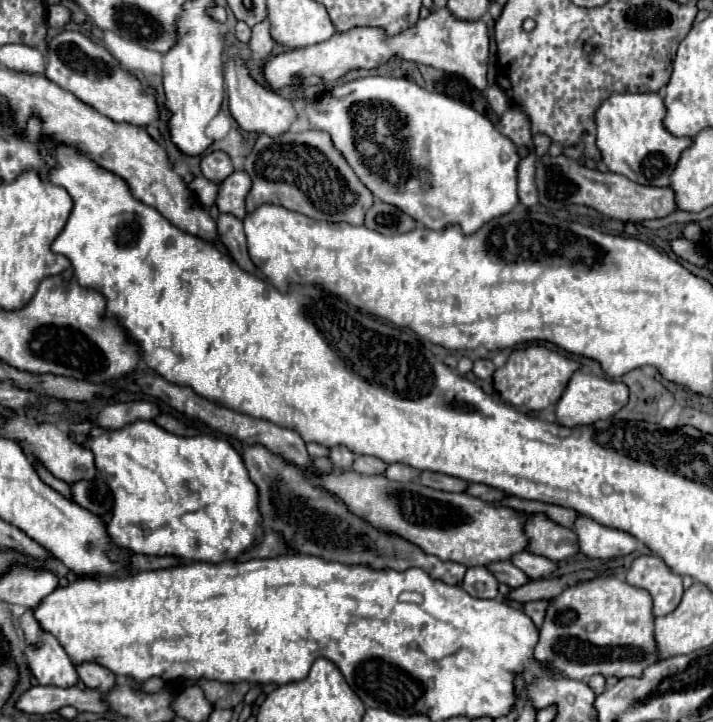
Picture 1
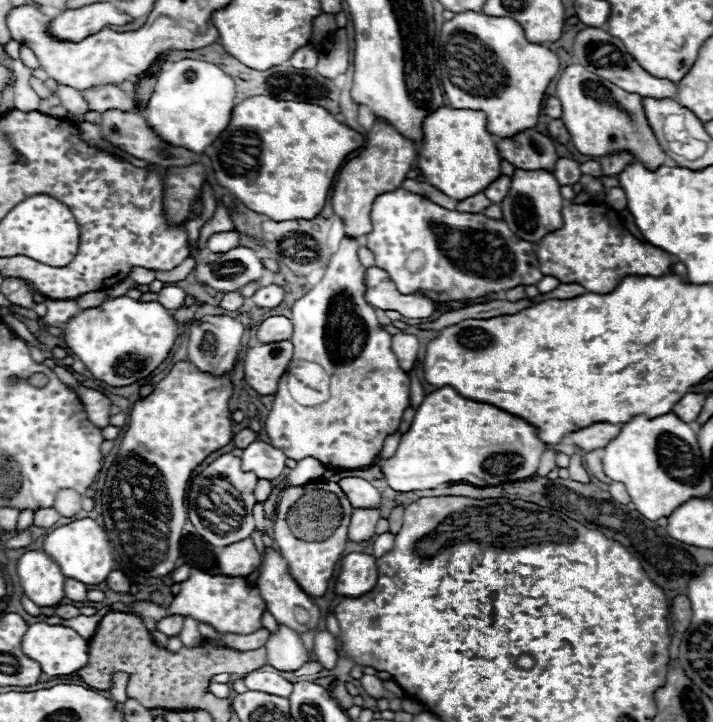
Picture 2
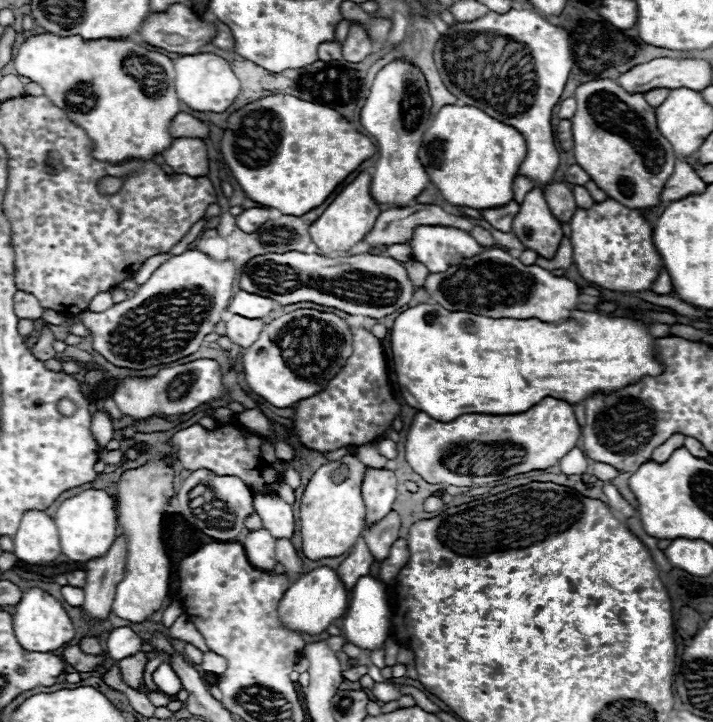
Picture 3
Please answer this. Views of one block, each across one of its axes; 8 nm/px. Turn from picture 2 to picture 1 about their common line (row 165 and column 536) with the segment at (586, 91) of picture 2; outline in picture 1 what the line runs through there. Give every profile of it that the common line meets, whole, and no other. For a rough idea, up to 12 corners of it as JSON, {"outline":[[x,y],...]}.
{"outline":[[618,576],[548,602],[534,660],[572,680],[656,662],[652,598]]}

